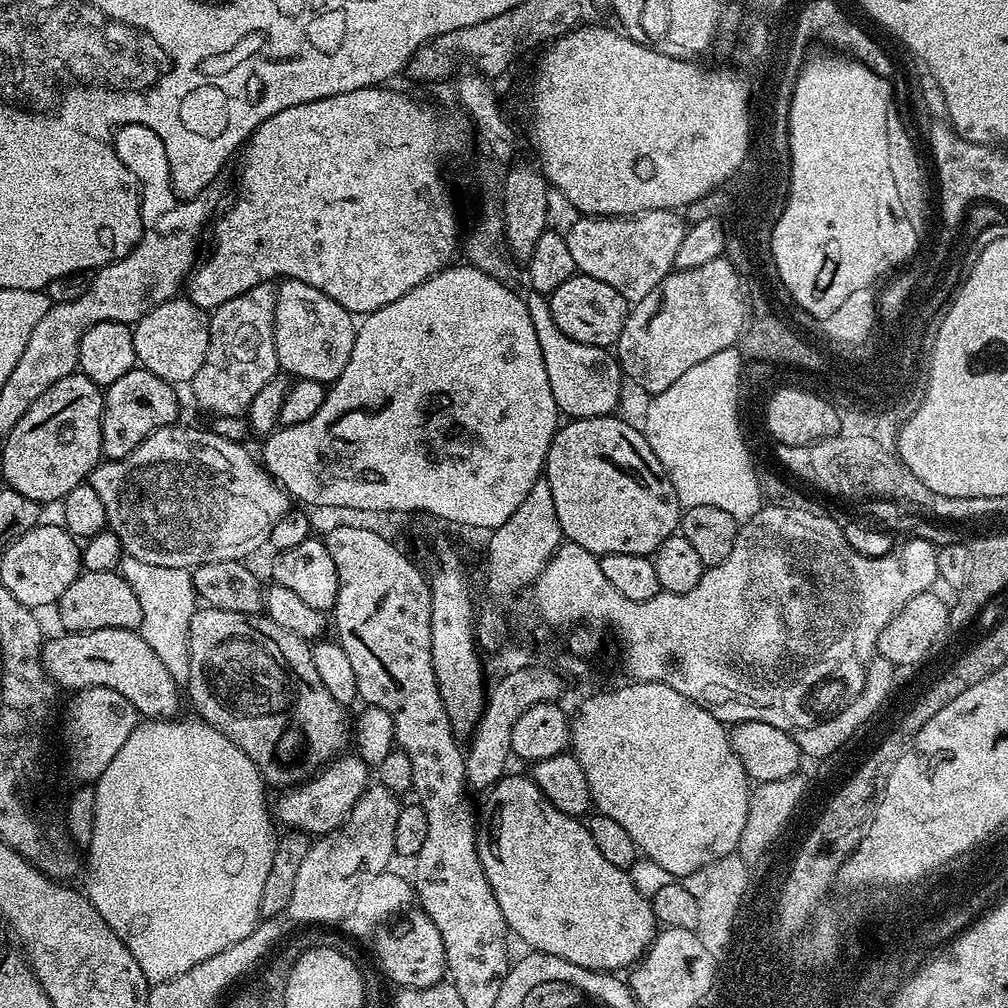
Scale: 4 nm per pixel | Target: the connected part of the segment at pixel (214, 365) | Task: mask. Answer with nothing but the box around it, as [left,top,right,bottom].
[190,282,278,417]

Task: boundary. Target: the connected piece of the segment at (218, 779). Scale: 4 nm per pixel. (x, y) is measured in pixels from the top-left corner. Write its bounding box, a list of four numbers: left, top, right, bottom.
[86,718,278,985]

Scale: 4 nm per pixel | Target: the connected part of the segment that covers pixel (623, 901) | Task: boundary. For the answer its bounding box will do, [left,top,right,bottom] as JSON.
[476,774,658,973]

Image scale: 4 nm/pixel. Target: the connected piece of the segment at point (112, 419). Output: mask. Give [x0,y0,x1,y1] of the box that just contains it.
[102,367,180,460]

